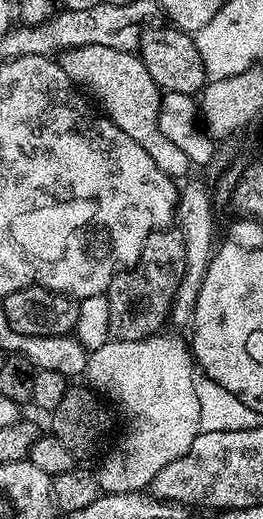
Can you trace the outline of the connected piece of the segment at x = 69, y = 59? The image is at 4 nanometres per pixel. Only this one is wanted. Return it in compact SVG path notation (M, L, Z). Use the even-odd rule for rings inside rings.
M86 45L63 52L58 62L66 77L70 77L70 81L76 84L81 92L87 93L95 100L99 110L108 116L109 121L118 125L118 129L122 129L130 137L134 137L134 141L138 141L138 145L142 145L142 149L146 149L146 153L154 157L154 165L158 165L162 173L177 181L185 178L183 175L190 170L189 159L159 128L162 92L154 77L150 77L150 69L146 69L139 54L115 51L106 45Z

